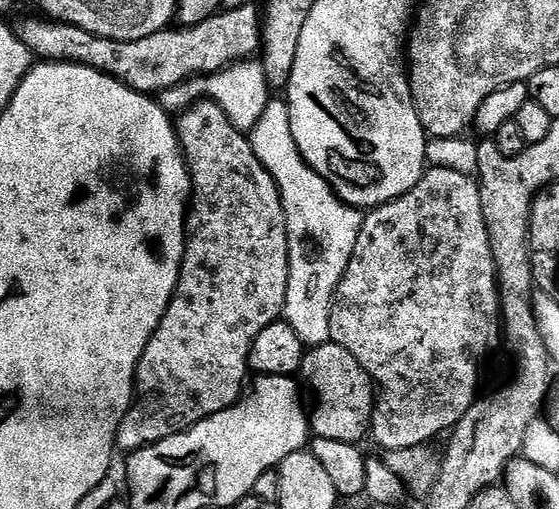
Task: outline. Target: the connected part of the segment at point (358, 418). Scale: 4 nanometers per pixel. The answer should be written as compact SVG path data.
M328 343L306 350L302 372L307 373L311 393L315 396L315 402L309 405L310 432L321 440L343 440L347 444L359 443L363 436L366 438L377 389L365 367L361 367L345 347Z

